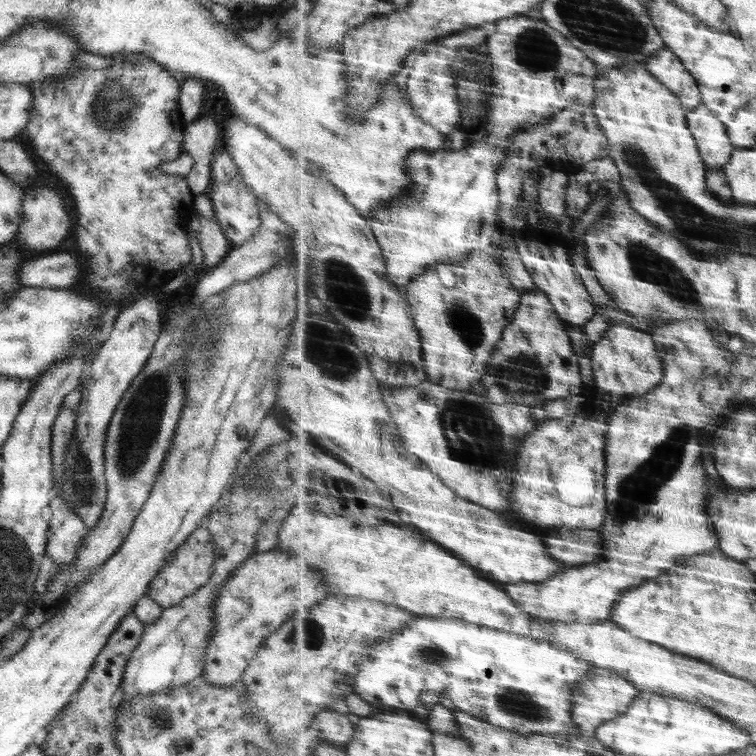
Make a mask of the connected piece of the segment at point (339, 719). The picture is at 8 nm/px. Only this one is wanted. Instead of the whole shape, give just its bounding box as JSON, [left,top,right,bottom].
[312,711,357,749]

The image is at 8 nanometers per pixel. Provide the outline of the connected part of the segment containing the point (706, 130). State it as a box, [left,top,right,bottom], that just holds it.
[688,104,738,171]

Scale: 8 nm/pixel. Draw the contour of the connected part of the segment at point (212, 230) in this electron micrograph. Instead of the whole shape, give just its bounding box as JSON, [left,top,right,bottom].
[194,211,234,269]

